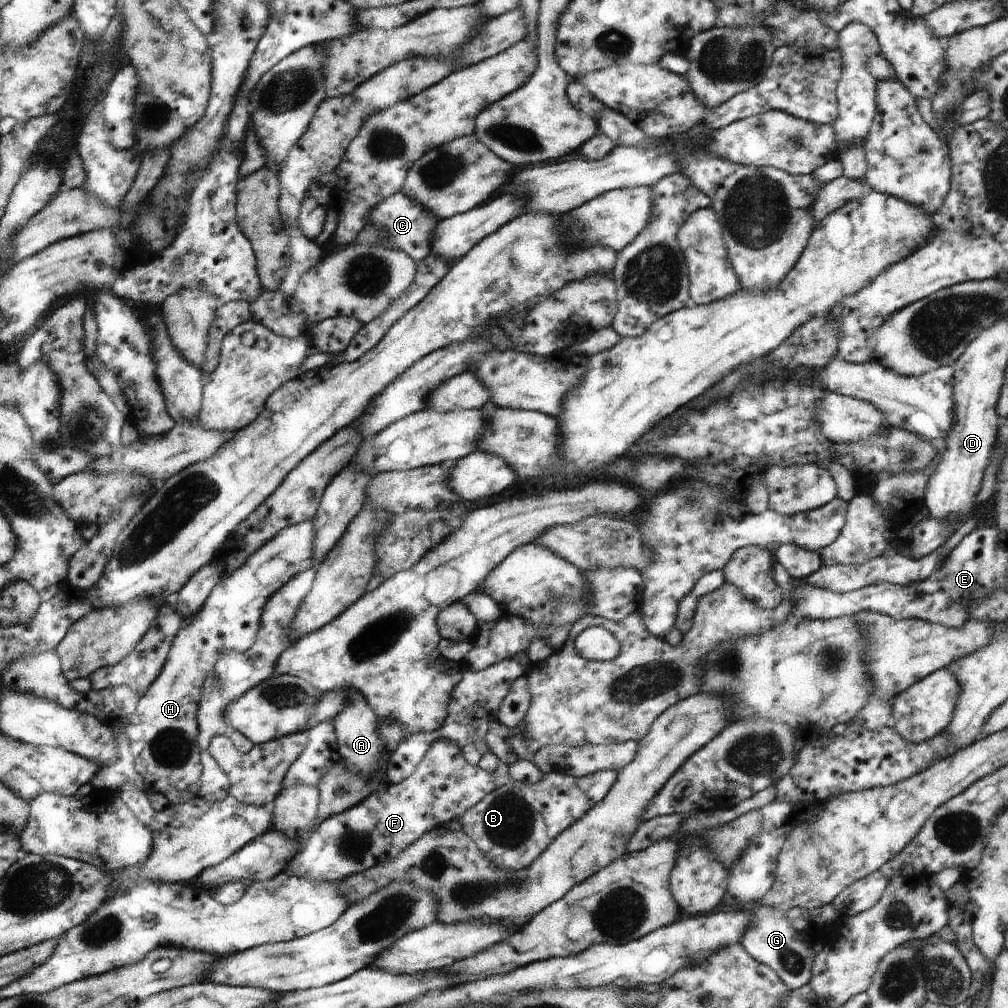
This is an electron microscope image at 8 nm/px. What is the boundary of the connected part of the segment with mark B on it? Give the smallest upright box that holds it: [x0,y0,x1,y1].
[460,771,617,872]

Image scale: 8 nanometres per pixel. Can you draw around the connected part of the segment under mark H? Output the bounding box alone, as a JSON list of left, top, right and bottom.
[124,517,316,804]

